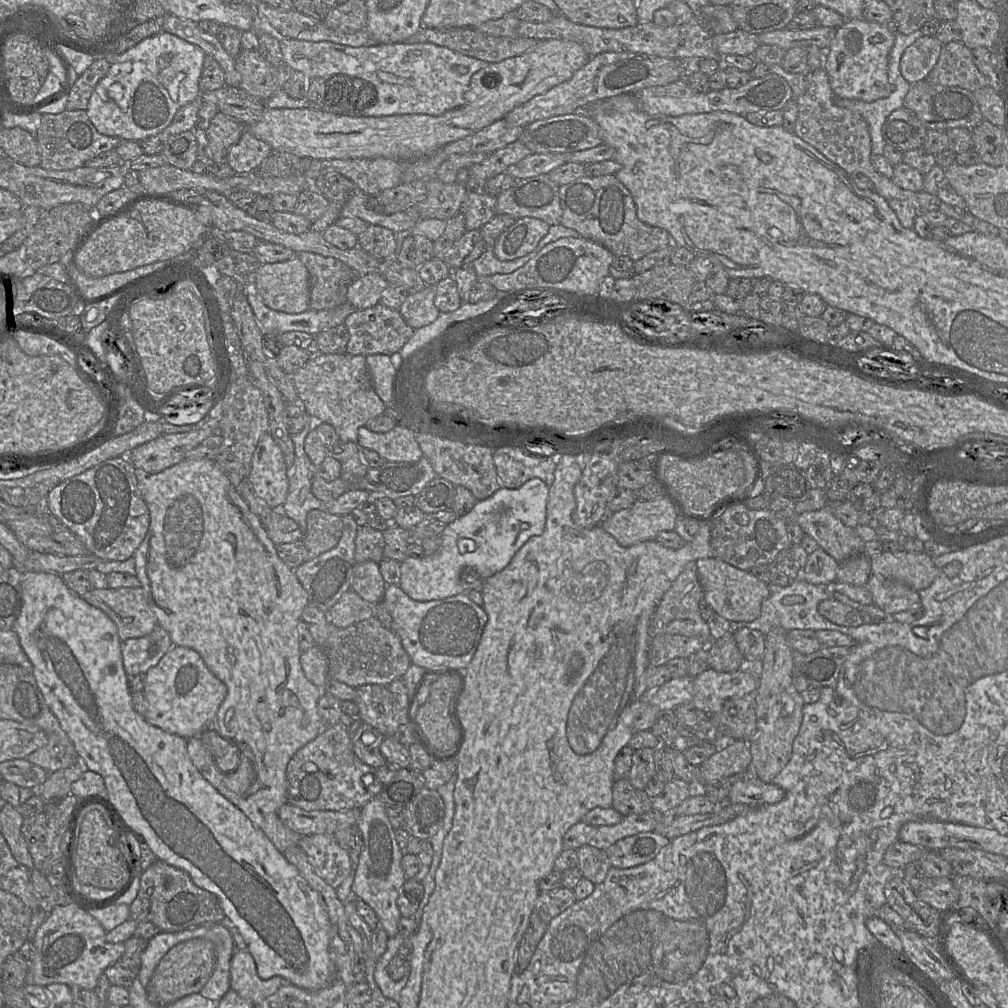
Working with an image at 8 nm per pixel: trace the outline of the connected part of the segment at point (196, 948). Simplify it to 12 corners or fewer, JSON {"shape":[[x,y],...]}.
{"shape":[[192,938],[172,947],[145,988],[164,1007],[199,993],[215,946]]}

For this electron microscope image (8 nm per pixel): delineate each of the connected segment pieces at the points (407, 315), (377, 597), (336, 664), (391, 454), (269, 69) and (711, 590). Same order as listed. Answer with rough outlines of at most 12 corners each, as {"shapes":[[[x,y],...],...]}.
{"shapes":[[[435,286],[410,294],[399,308],[414,330],[434,322]],[[378,563],[354,565],[351,589],[371,605],[387,586]],[[375,616],[331,624],[329,679],[388,686],[412,664]],[[396,425],[386,433],[365,426],[357,444],[387,462],[417,462],[415,431]],[[255,50],[235,58],[239,87],[260,100],[281,90],[291,71]],[[696,561],[703,599],[731,623],[752,622],[769,597],[750,571]]]}

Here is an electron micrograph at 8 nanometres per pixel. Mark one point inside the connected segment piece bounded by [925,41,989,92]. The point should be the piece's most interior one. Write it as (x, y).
(955, 67)

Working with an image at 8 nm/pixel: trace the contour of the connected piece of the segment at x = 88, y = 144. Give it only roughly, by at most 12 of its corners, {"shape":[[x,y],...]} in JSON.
{"shape":[[86,110],[45,113],[35,133],[44,169],[70,170],[124,141]]}

